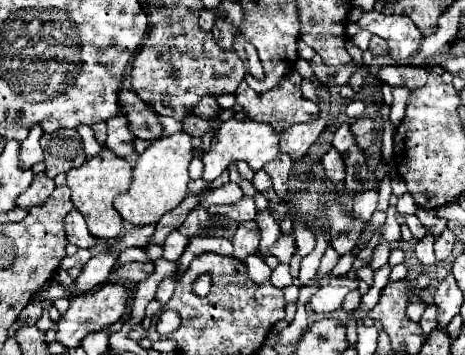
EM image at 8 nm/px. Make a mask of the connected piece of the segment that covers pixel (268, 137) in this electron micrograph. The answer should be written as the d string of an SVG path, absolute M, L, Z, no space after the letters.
M228 119L222 123L220 133L218 133L218 141L210 145L210 149L202 155L204 161L204 175L202 179L206 183L214 181L226 167L230 161L246 161L254 171L262 169L264 163L276 159L280 155L280 137L282 133L272 129L272 125L268 123L256 123L256 121L248 121L248 123L240 123L236 119Z

